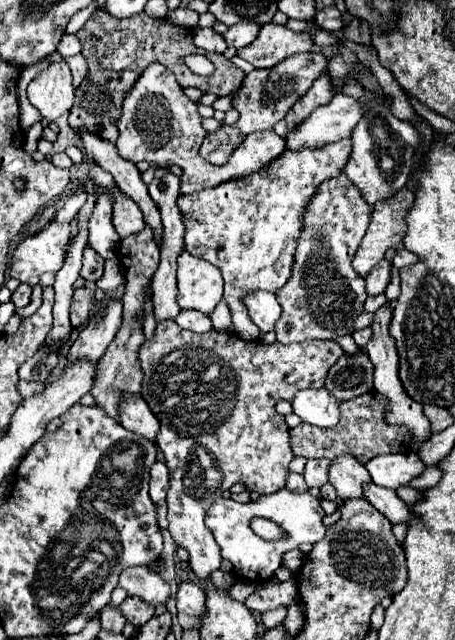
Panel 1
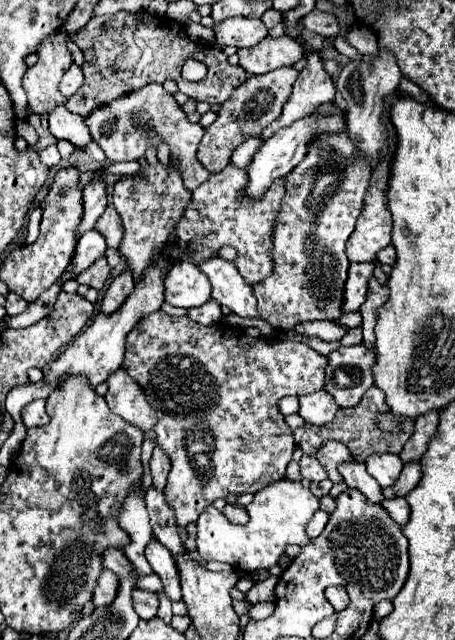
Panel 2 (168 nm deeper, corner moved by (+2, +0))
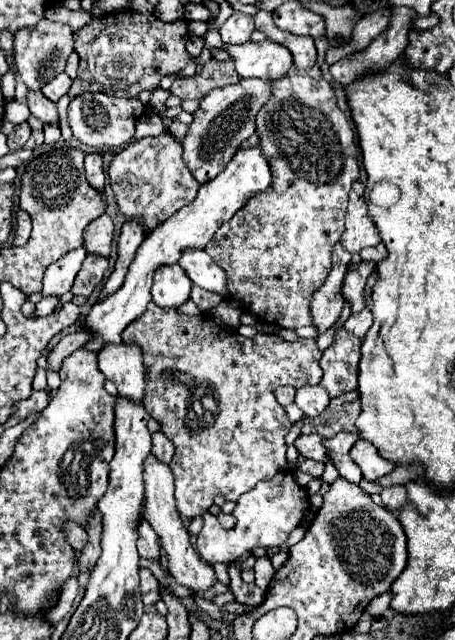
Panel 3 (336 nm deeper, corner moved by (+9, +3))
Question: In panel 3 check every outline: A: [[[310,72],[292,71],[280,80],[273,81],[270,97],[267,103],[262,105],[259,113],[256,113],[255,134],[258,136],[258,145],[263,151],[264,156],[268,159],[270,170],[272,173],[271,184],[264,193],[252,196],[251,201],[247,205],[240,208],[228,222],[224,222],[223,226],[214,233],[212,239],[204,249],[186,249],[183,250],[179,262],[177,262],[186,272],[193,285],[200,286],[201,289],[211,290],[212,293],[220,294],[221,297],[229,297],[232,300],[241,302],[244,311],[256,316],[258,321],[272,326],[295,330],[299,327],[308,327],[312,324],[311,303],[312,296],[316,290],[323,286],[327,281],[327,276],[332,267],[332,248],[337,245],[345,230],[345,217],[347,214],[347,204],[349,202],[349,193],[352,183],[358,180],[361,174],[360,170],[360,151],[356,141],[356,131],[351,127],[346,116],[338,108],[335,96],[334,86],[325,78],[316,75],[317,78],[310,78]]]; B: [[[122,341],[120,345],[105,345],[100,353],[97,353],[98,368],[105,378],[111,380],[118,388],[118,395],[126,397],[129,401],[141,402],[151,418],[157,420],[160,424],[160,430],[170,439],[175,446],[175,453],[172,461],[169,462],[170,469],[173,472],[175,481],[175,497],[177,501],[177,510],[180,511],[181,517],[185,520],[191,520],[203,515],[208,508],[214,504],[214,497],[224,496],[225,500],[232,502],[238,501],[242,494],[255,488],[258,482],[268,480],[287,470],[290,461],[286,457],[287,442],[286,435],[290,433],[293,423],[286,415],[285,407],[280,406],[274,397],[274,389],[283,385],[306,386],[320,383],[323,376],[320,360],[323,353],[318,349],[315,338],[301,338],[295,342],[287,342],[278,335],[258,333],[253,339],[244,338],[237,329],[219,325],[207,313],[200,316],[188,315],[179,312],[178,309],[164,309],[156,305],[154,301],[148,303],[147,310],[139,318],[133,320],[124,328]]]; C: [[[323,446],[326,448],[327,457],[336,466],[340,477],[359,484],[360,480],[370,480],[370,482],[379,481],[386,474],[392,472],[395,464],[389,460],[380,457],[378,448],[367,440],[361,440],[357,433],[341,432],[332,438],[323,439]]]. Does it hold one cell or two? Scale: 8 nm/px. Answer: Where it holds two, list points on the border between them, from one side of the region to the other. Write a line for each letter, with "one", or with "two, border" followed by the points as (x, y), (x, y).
A: two, border (204, 249), (211, 259), (223, 269), (226, 275), (226, 291), (228, 296)
B: two, border (123, 342), (134, 343), (142, 352), (144, 366), (144, 393), (142, 400)
C: two, border (358, 438), (349, 449), (349, 453), (363, 477)

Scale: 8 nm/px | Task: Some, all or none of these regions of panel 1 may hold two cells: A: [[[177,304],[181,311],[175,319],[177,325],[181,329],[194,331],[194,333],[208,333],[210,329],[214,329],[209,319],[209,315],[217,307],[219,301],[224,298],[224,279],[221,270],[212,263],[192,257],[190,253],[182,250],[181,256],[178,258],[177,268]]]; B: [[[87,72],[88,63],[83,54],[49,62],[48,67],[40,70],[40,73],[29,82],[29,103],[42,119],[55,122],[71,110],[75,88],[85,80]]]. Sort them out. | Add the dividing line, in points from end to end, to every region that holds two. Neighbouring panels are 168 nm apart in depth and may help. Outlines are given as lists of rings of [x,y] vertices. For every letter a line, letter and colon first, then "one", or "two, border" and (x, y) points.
A: two, border (181, 310), (194, 308), (201, 310), (208, 316)
B: two, border (64, 59), (70, 70), (71, 84), (74, 88)

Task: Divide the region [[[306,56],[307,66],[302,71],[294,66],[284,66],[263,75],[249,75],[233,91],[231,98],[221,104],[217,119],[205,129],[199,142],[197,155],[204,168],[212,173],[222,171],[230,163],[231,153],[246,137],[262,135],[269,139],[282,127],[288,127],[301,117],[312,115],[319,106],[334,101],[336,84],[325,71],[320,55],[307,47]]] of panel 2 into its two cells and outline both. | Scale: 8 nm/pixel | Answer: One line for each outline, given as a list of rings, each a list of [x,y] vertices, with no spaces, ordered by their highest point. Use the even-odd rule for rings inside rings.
[[[307,47],[306,56],[307,66],[300,71],[292,93],[283,106],[281,116],[263,129],[260,133],[263,138],[271,138],[282,127],[292,125],[301,117],[312,115],[319,106],[334,101],[336,84],[332,81],[332,76],[325,71],[320,55]]]
[[[294,66],[279,67],[263,75],[249,75],[248,79],[233,91],[231,98],[221,104],[217,119],[204,131],[197,150],[199,161],[204,168],[212,173],[222,171],[230,163],[231,153],[246,137],[260,135],[263,129],[278,119],[299,75],[299,69]]]

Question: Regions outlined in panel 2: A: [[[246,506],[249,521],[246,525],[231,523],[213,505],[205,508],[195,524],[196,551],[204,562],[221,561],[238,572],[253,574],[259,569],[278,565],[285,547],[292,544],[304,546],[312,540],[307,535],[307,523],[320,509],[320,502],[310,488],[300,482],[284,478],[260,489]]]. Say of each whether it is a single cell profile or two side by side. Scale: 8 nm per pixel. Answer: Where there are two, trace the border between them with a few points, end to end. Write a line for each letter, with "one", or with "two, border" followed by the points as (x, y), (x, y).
A: one

